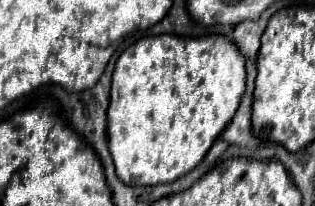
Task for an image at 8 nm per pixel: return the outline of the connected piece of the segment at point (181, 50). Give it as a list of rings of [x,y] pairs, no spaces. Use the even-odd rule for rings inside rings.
[[[226,35],[144,37],[122,51],[112,75],[108,107],[108,145],[116,175],[126,185],[172,183],[190,173],[236,113],[246,85],[244,55]]]

